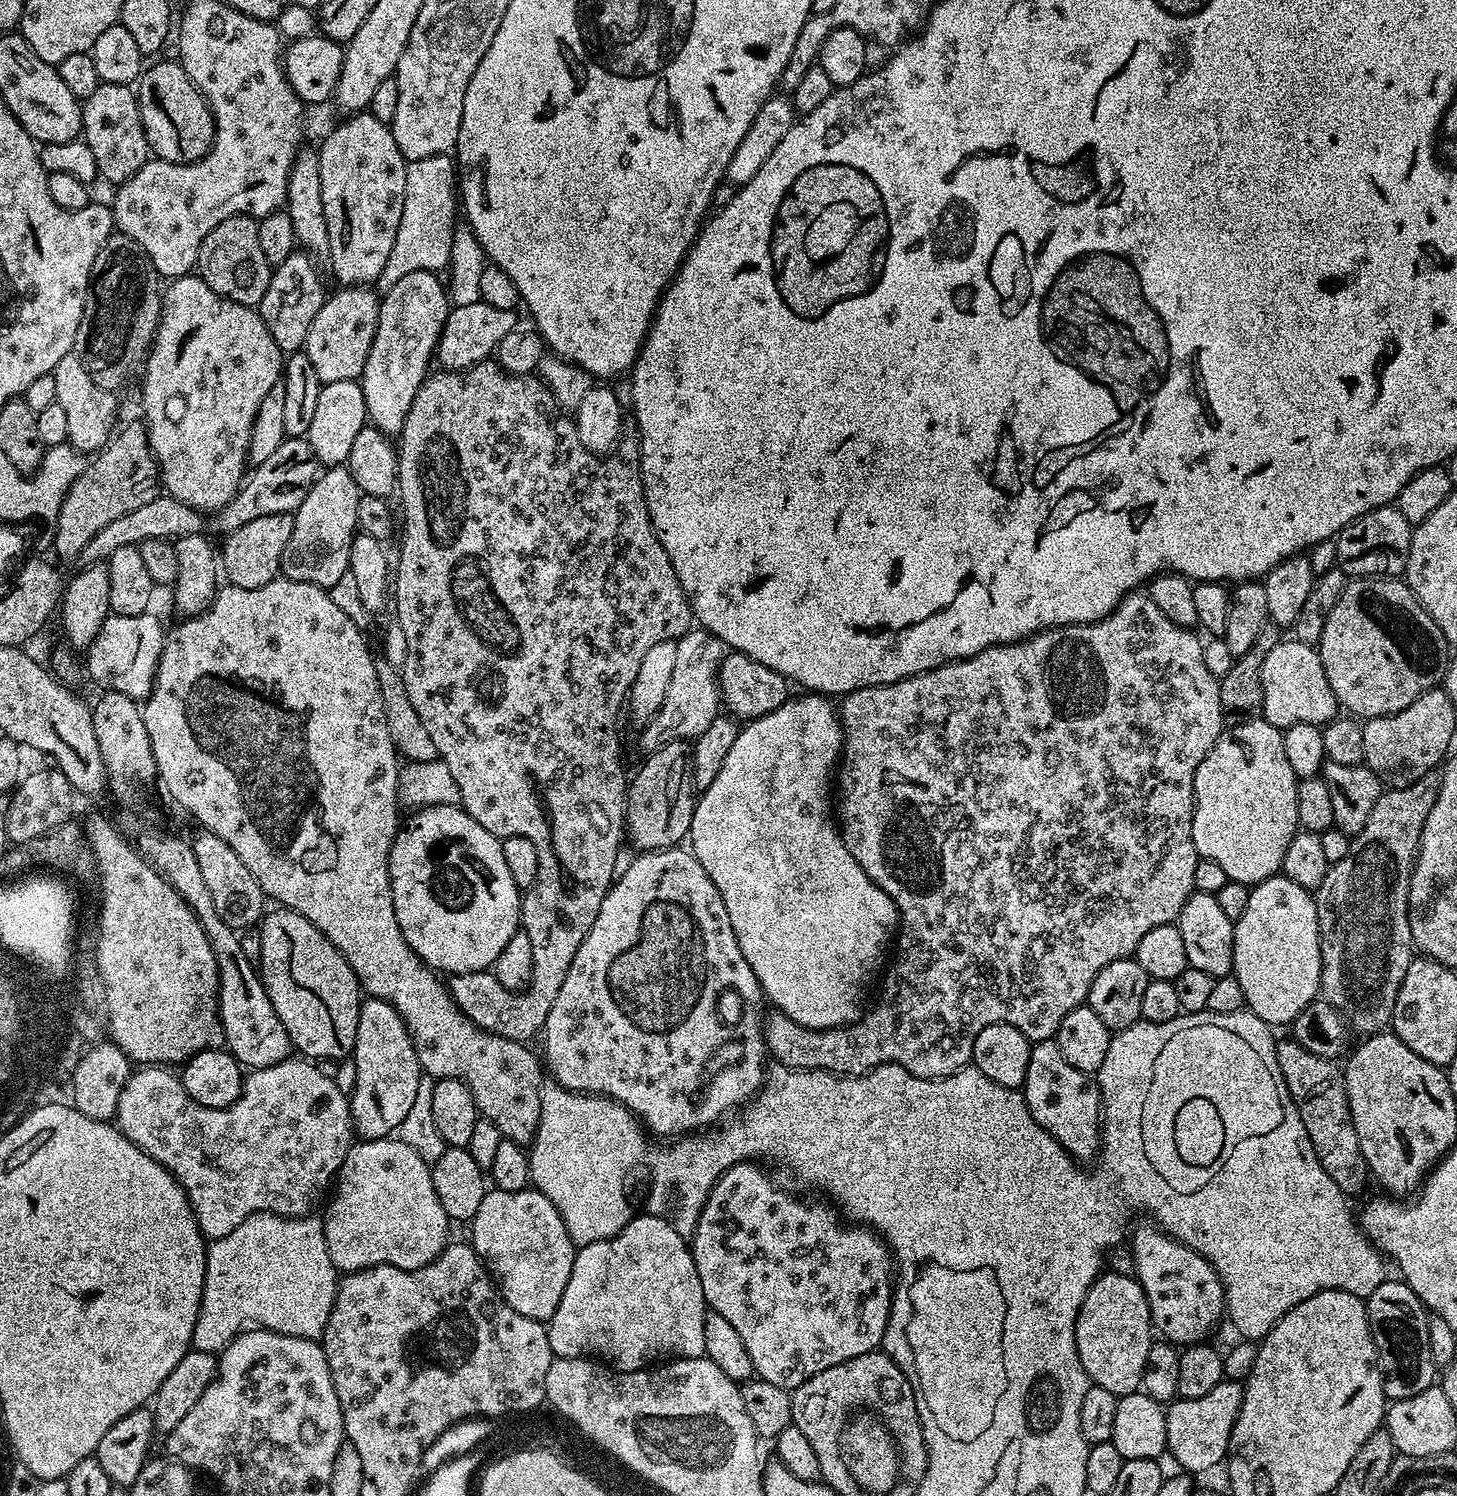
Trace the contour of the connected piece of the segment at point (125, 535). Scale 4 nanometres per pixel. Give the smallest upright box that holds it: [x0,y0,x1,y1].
[74,437,318,570]

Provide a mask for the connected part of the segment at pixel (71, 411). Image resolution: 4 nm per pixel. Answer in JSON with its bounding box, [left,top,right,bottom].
[51,354,116,454]

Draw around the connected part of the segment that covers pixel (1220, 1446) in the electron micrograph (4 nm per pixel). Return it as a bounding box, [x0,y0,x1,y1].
[1165,1380,1244,1474]

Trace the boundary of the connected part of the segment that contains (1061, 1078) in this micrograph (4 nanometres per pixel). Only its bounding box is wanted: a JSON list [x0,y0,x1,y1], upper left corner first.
[1022,1040,1102,1162]

